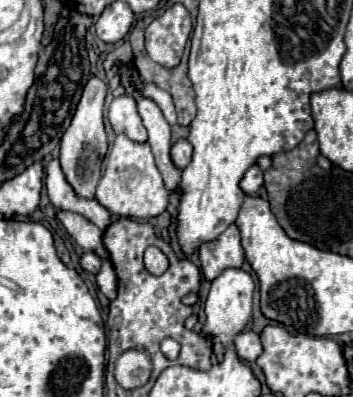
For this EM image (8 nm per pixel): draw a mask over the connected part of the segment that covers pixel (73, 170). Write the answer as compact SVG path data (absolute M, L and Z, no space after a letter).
M91 77L87 81L77 111L73 115L73 121L61 139L59 161L67 181L71 183L71 187L79 197L95 197L95 187L101 177L101 164L107 153L107 133L103 122L105 93L107 93L107 85L101 79Z

